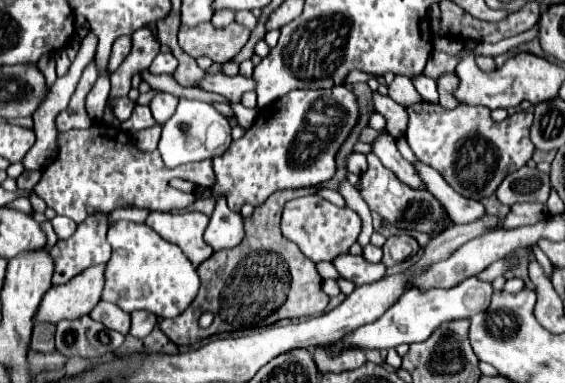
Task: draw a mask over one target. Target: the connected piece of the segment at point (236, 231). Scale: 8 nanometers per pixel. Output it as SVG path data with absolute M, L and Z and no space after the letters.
M218 199L214 213L210 215L210 225L204 233L206 243L214 249L230 249L240 243L244 237L244 217L228 209L224 199Z

